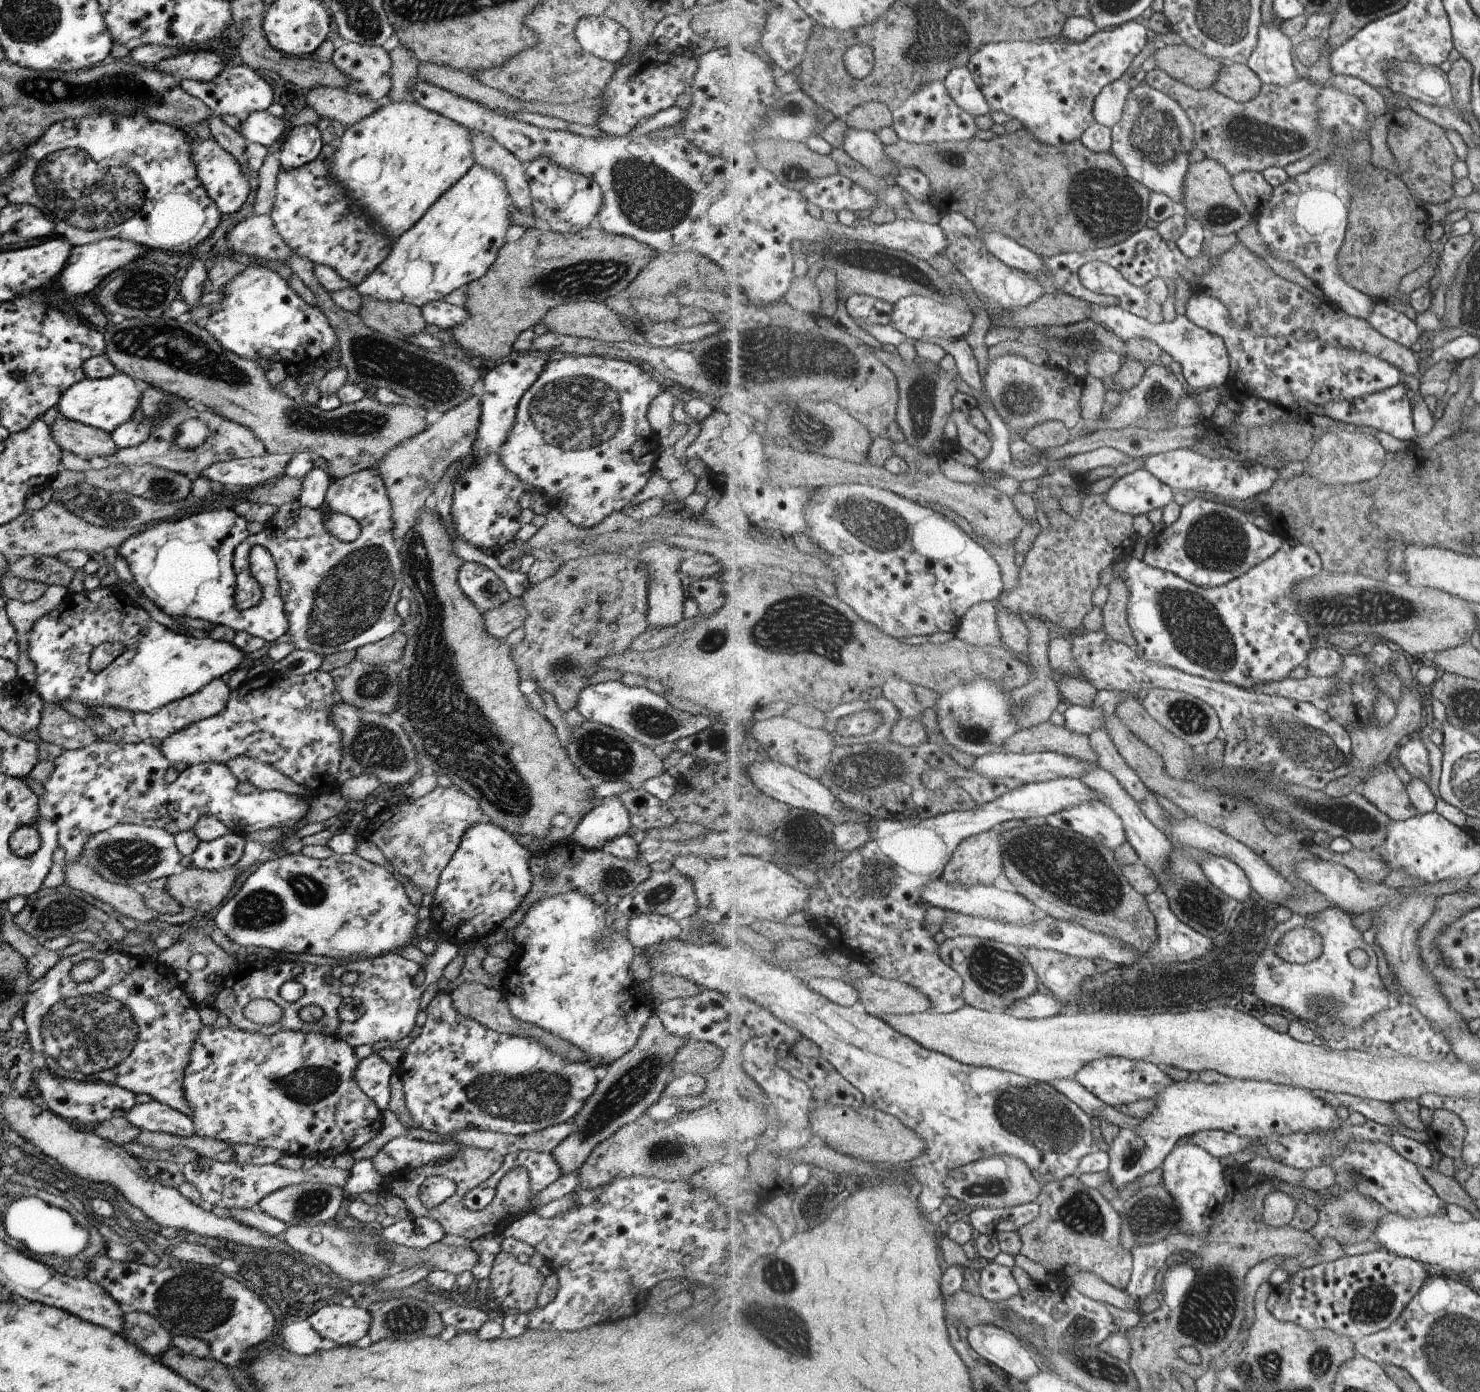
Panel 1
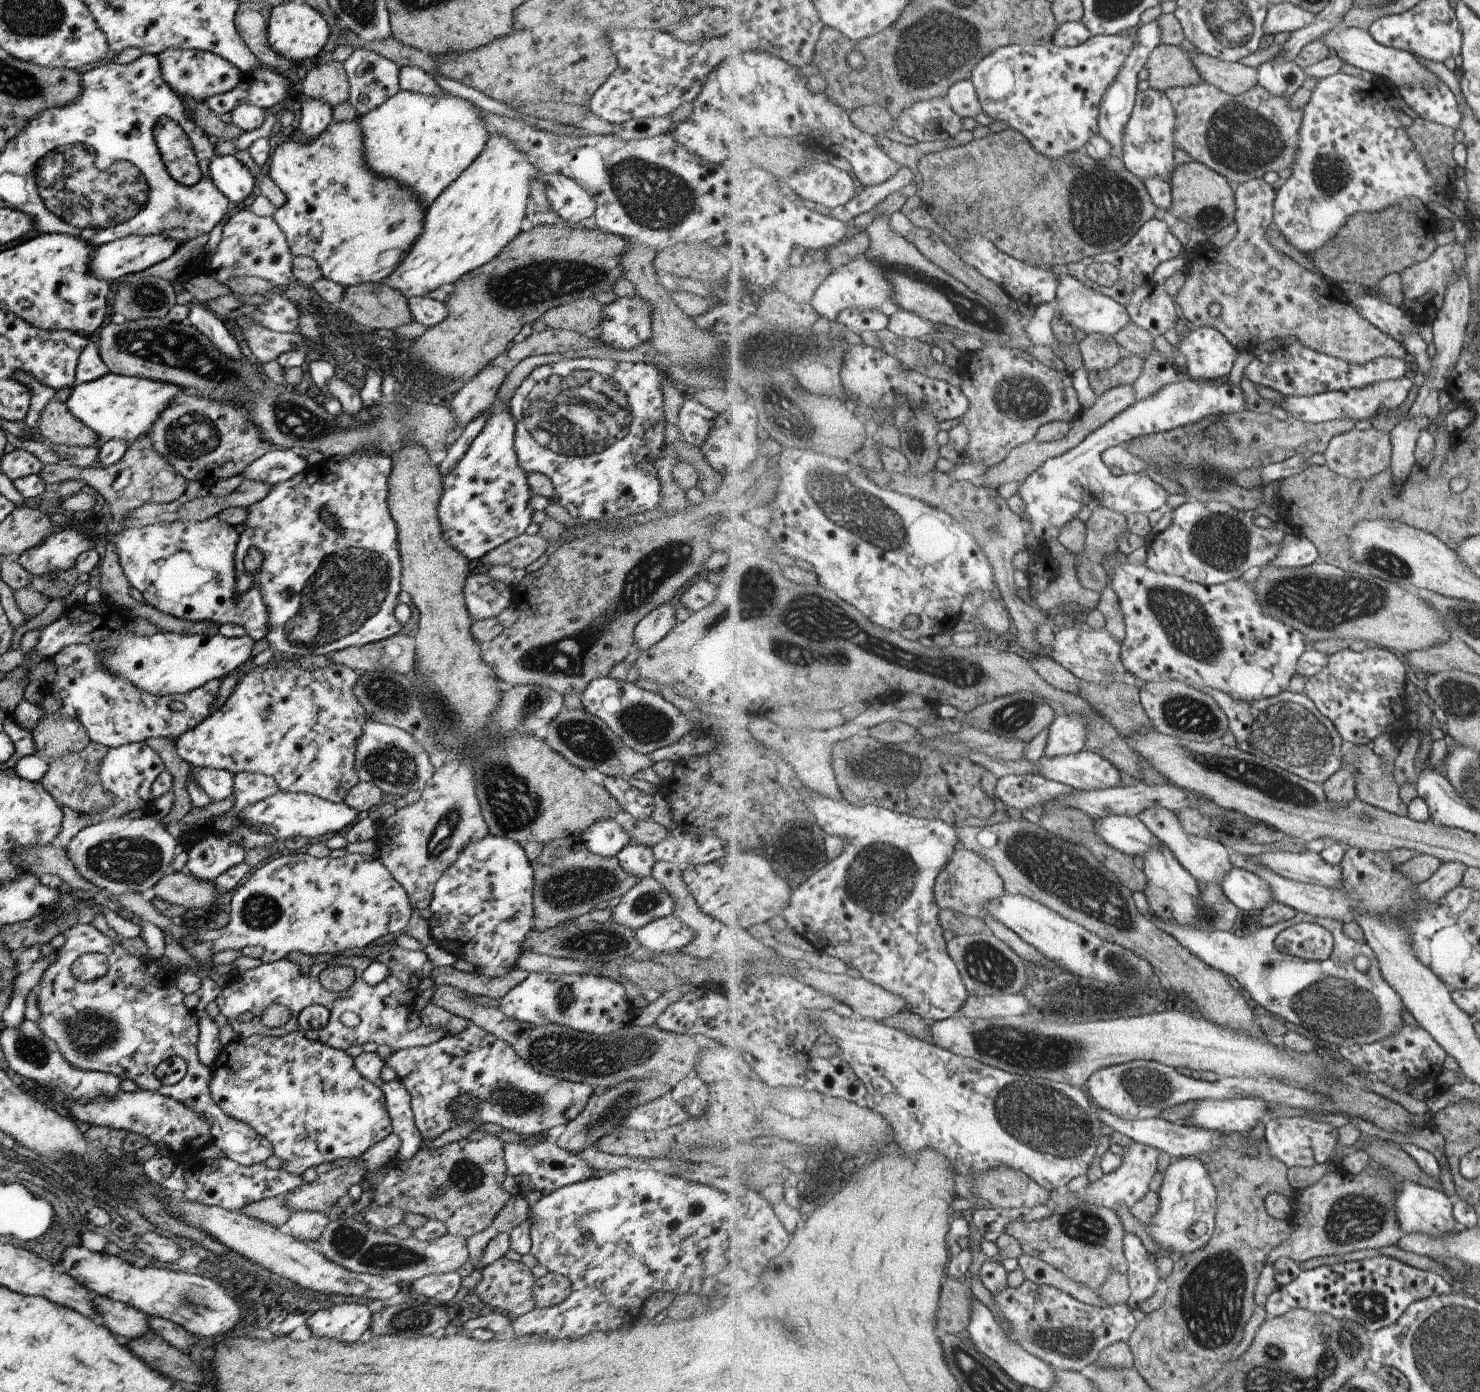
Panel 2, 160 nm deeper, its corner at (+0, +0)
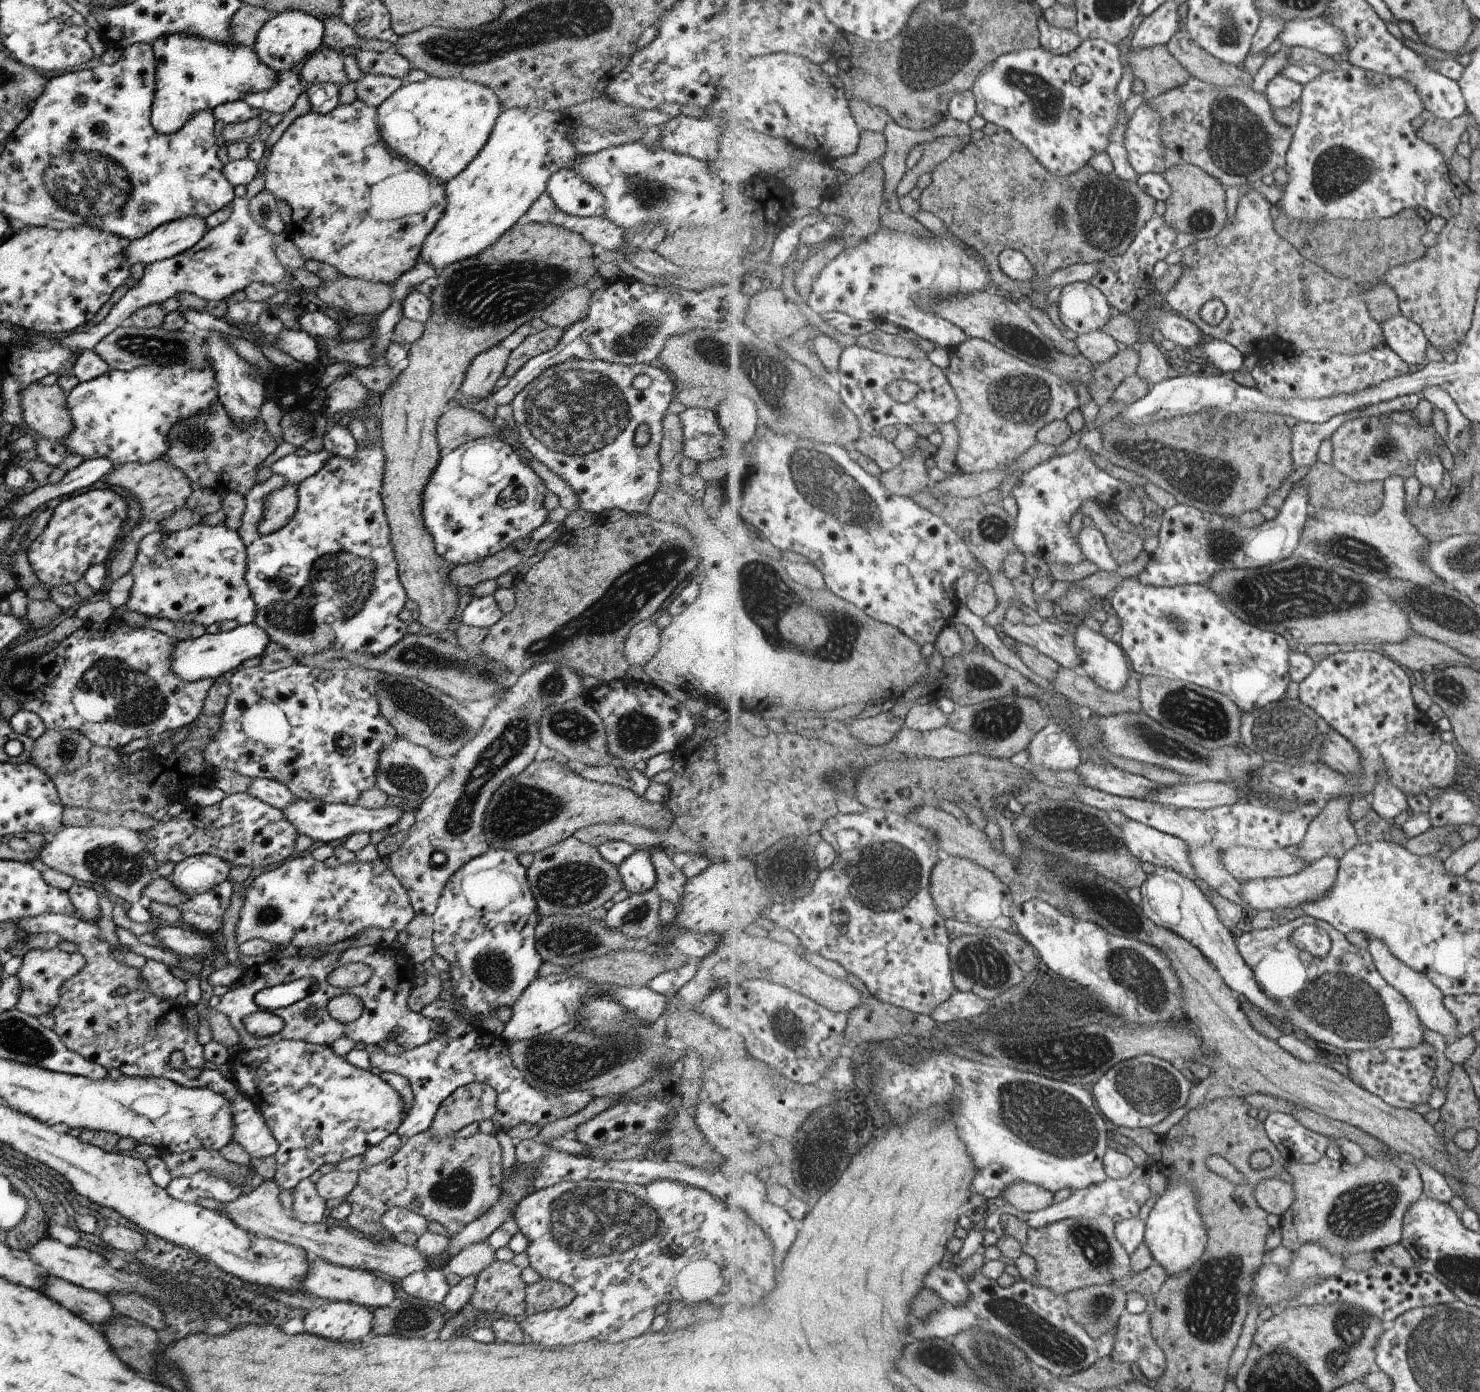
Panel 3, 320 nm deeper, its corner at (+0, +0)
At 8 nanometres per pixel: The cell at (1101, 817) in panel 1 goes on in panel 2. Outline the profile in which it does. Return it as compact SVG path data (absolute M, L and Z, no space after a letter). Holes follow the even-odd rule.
M1109 814L1095 817L1097 836L1125 855L1144 856L1153 846L1166 846L1139 817Z

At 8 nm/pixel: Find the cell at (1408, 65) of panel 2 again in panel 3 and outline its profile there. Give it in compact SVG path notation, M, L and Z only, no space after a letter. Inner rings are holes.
M1321 17L1287 21L1279 33L1278 40L1285 47L1307 47L1336 59L1348 58L1344 32Z

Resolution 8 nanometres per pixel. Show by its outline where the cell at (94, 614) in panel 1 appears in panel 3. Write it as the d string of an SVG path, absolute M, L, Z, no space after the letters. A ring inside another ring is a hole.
M237 624L228 631L217 631L215 634L203 633L196 639L183 639L176 641L176 647L170 655L170 667L178 679L196 681L199 679L216 679L227 670L237 669L243 660L259 657L265 646L268 636L265 631L255 624Z

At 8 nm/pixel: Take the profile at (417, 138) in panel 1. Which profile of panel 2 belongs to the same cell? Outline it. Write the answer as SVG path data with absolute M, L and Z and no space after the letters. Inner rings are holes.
M398 91L378 108L357 115L363 162L373 176L395 180L397 184L409 188L415 202L427 210L484 148L488 136L479 118L481 110L453 94L423 96Z

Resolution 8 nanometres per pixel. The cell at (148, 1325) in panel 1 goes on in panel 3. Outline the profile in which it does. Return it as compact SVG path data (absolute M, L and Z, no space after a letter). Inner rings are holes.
M47 1275L42 1280L40 1291L53 1302L60 1304L75 1316L89 1324L103 1324L115 1312L109 1301L98 1292L65 1282Z

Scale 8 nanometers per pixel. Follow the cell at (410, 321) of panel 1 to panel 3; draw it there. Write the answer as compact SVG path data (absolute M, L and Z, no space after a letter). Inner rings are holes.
M357 277L325 281L314 288L317 298L330 308L351 310L355 318L379 316L393 297L391 284L374 283Z

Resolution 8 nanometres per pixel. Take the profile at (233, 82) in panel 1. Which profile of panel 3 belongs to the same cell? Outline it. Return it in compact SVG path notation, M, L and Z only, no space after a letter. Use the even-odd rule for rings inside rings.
M292 71L276 73L276 83L266 91L253 94L248 93L242 98L256 113L263 116L273 114L285 114L289 112L297 96L301 94L303 81L298 74Z

